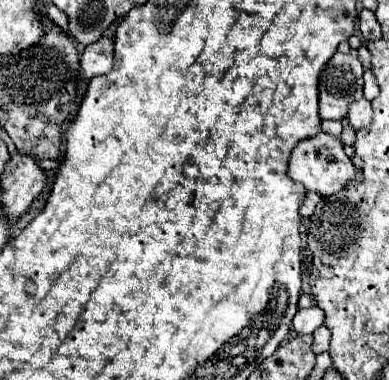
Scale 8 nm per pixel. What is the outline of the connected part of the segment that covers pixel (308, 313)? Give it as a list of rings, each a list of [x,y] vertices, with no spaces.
[[[312,306],[296,312],[292,328],[296,334],[312,334],[318,326],[322,326],[322,322],[324,322],[324,312],[318,306]]]

